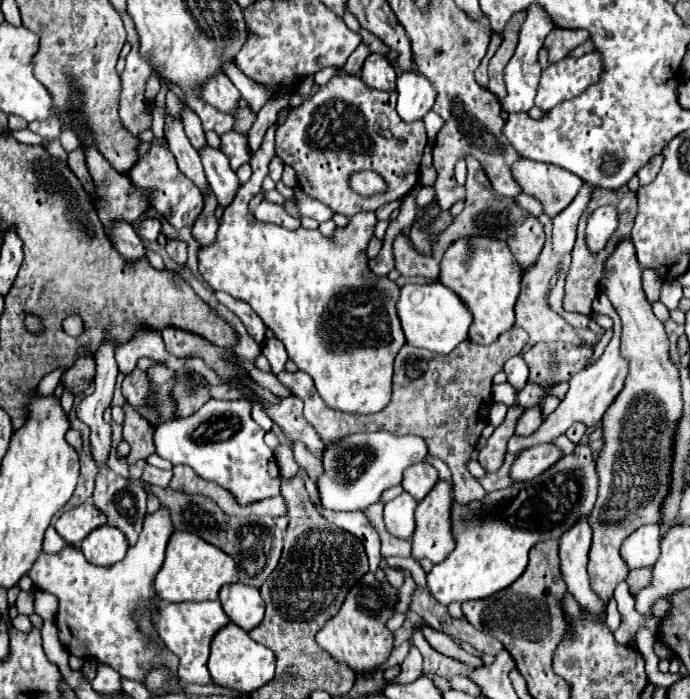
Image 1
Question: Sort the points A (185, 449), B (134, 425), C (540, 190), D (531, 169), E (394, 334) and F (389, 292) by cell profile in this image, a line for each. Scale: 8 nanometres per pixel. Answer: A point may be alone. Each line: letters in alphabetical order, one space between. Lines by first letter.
A
B
C D
E F

